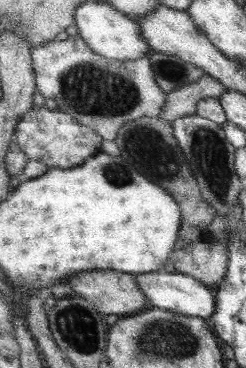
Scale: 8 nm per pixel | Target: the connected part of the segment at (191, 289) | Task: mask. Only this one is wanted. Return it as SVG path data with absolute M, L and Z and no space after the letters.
M178 271L175 272L152 272L137 274L137 284L146 294L150 307L160 307L170 312L190 317L203 317L210 319L217 308L217 297L215 290L206 287L204 283L194 279L191 275L184 275Z

